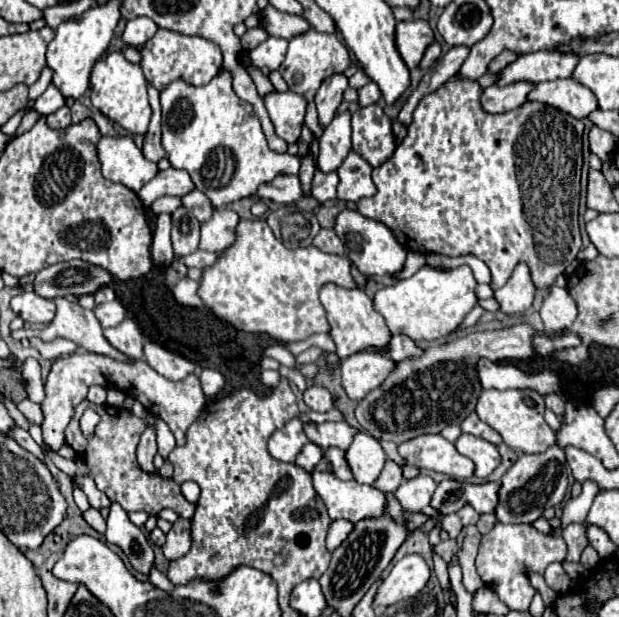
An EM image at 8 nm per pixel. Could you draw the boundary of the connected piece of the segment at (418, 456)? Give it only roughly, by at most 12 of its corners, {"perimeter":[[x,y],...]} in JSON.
{"perimeter":[[423,434],[399,446],[417,468],[469,478],[473,460],[441,434]]}

